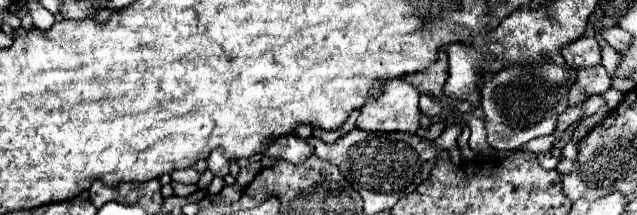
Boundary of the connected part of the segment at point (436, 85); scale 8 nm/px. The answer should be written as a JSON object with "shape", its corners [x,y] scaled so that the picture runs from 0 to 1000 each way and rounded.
{"shape":[[[692,233],[683,298],[661,335],[648,335],[636,353],[636,381],[651,400],[661,437],[677,437],[680,456],[699,456],[695,391],[702,372],[702,242]]]}

